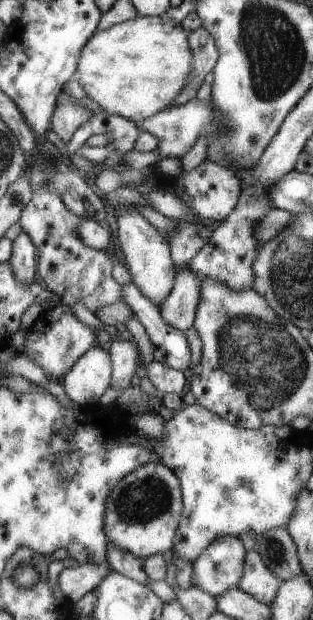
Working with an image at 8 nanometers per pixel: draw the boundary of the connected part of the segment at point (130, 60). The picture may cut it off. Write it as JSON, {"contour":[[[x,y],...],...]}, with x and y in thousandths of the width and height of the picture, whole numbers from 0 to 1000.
{"contour":[[[435,26],[300,52],[256,81],[233,127],[326,179],[435,197],[550,165],[601,135],[607,103],[601,58],[572,35],[514,26]]]}

